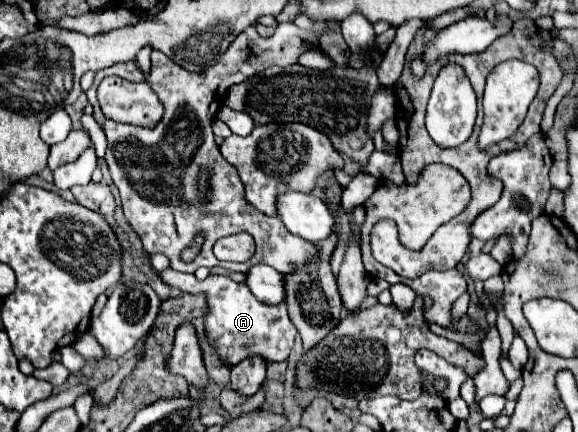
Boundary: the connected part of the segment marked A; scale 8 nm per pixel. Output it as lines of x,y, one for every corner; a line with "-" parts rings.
167,268
165,272
161,272
161,278
163,282
181,288
187,294
207,294
207,302
211,308
209,316
205,318
207,336
217,346
219,356
227,364
235,366
237,362
253,354
261,354
263,358
267,358
267,362
287,360
293,348
293,340
297,336
297,328
293,326
287,314
287,306
263,304
253,296
253,292
245,284
237,284
227,276
209,276
201,282
195,278
195,274
183,274

